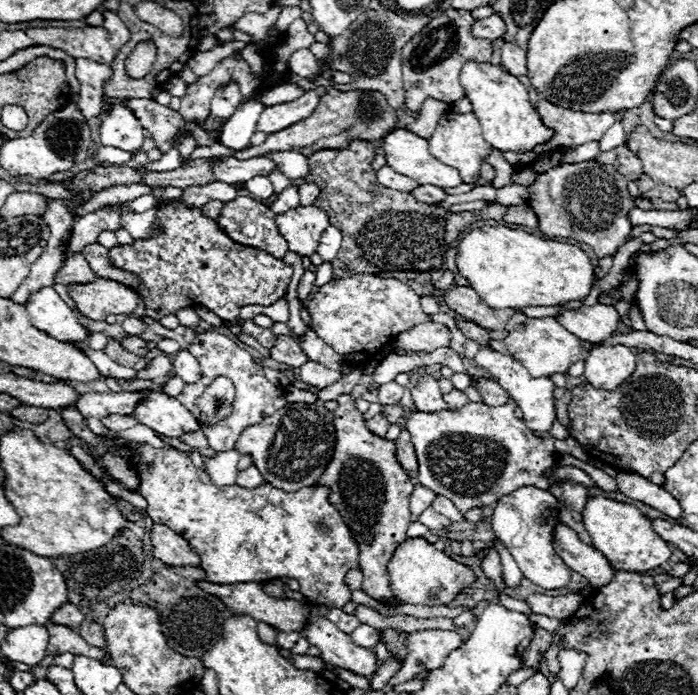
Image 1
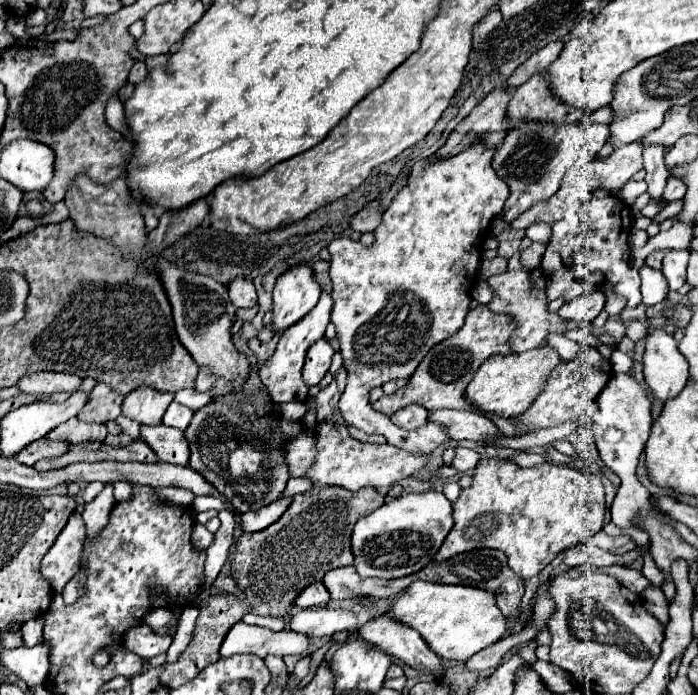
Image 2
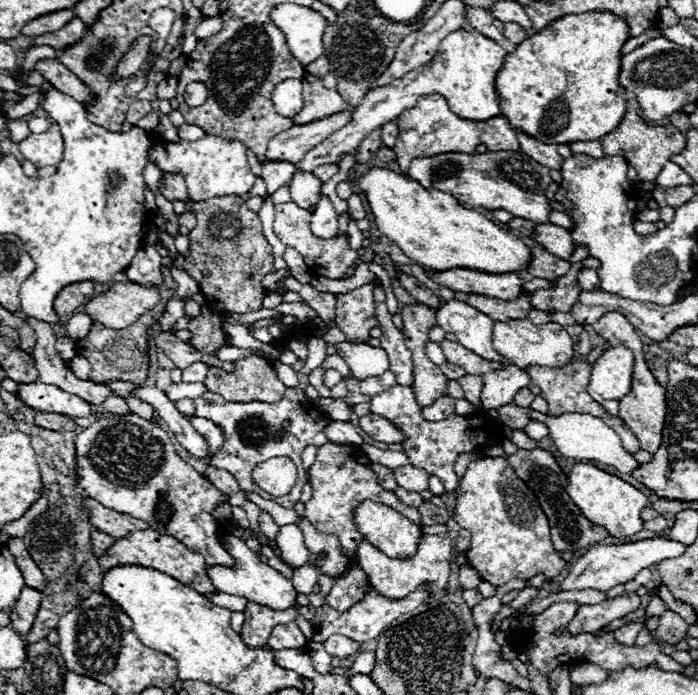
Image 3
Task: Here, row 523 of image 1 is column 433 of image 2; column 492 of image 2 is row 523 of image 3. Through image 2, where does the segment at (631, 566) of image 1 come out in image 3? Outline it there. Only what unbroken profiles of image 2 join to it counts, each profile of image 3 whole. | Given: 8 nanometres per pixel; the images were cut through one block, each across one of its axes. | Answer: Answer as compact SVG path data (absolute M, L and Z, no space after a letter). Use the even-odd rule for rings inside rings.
M574 464L570 474L568 474L568 486L566 486L568 496L574 500L574 504L582 510L582 514L598 526L604 526L610 536L624 538L640 532L644 528L644 520L640 518L642 508L648 506L648 498L634 488L632 484L624 482L622 478L608 474L592 464Z

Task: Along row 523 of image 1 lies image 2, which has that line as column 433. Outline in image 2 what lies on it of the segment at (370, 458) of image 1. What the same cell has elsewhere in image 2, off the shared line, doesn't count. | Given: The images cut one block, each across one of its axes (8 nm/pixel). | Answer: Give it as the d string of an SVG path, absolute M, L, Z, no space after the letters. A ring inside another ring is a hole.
M476 306L468 312L464 326L450 338L434 344L430 352L424 356L422 364L418 366L416 374L410 376L408 384L400 390L396 390L390 396L382 396L374 402L374 410L382 414L394 414L396 410L408 406L408 404L420 404L426 410L438 410L438 408L454 408L454 410L468 410L482 416L488 416L500 432L506 436L516 436L520 432L520 424L516 418L506 418L498 414L486 414L484 410L478 410L472 402L466 400L466 386L474 378L480 364L490 358L492 354L508 354L510 352L510 336L514 334L514 318L508 314L492 312L488 306Z

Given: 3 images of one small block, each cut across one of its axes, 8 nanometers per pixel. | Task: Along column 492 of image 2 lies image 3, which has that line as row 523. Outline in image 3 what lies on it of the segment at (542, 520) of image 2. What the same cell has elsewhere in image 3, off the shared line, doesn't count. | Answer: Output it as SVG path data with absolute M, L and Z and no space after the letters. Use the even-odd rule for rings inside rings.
M484 456L468 464L456 490L454 520L470 532L468 564L478 570L484 582L502 586L512 578L532 578L544 574L558 576L566 562L558 556L550 540L550 524L534 492L514 474L506 458Z

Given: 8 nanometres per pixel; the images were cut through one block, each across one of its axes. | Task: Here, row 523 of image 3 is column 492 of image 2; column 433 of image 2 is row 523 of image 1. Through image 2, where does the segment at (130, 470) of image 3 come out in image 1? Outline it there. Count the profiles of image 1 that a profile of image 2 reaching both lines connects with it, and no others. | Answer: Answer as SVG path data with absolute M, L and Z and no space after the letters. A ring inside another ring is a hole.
M138 444L138 454L134 456L134 462L138 462L138 472L140 472L140 478L142 478L142 484L140 484L140 494L148 500L148 510L146 514L156 522L156 524L164 524L168 528L172 528L174 532L178 532L180 536L186 536L186 540L190 540L190 546L202 556L202 570L206 572L206 578L214 584L236 584L236 582L242 582L242 580L254 580L254 582L266 582L266 580L278 580L278 578L294 578L300 582L300 592L304 594L304 598L310 602L310 604L316 604L316 606L326 606L326 608L344 608L350 600L352 600L352 590L346 586L344 578L348 574L348 570L352 568L358 568L360 562L358 562L358 556L360 556L360 548L348 528L348 524L344 522L344 518L340 516L340 512L330 504L330 488L328 486L310 486L310 488L302 488L298 492L282 492L278 488L274 488L272 484L264 482L262 486L258 488L242 488L242 486L216 486L212 484L210 476L202 470L198 470L190 458L182 452L178 452L176 448L174 450L156 450L148 444ZM426 508L426 512L422 512L418 516L418 522L428 526L430 530L446 530L450 526L450 520L446 516L442 516L442 514L436 514L432 508Z

